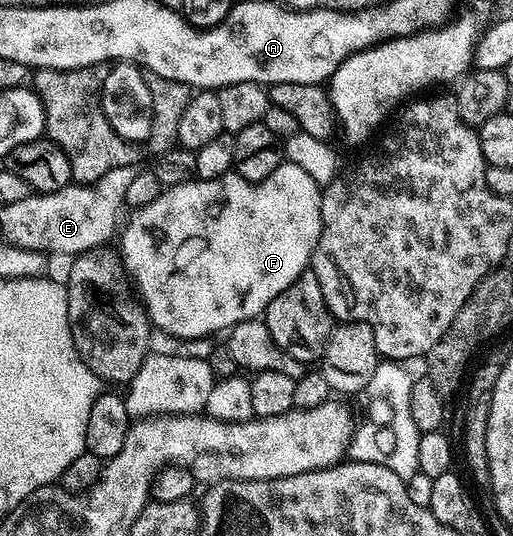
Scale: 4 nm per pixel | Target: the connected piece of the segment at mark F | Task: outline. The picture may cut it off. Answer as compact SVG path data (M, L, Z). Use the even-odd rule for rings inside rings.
M284 164L278 166L263 182L245 182L242 181L238 174L232 172L224 174L221 180L214 182L204 182L194 180L185 183L179 183L176 186L168 186L162 194L153 200L153 204L144 206L134 211L135 219L122 227L123 246L121 245L121 257L123 265L126 266L128 275L133 279L138 293L141 295L141 301L147 308L147 316L151 319L152 327L156 331L164 330L167 334L172 334L175 338L203 338L206 334L215 334L218 330L222 332L230 331L232 326L238 322L244 322L250 318L259 318L266 311L267 306L297 276L301 276L303 270L308 269L311 264L311 257L317 248L317 240L321 236L323 221L321 220L321 200L323 199L323 190L315 182L309 180L301 172L301 168Z

